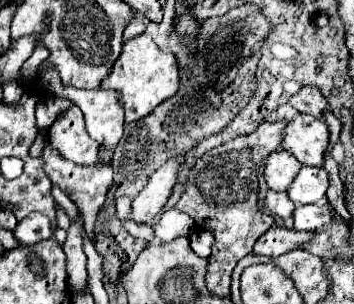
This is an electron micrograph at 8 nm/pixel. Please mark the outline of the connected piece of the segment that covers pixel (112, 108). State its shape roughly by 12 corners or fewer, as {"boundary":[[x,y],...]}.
{"boundary":[[57,73],[45,87],[75,101],[91,139],[117,145],[123,135],[121,93],[63,87]]}

